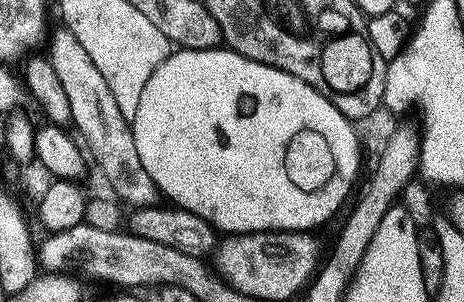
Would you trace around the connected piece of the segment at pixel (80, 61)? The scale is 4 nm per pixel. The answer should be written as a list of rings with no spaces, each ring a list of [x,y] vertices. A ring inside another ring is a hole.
[[[60,29],[55,36],[53,35],[49,39],[49,47],[51,43],[49,58],[62,88],[65,89],[74,130],[78,132],[81,139],[83,134],[82,142],[94,166],[95,163],[99,166],[100,173],[107,178],[108,185],[115,190],[114,198],[131,209],[160,206],[159,186],[155,184],[153,177],[149,177],[149,173],[145,173],[145,165],[141,165],[132,124],[118,108],[117,101],[114,100],[113,93],[105,82],[105,77],[101,77],[101,71],[97,69],[97,65],[93,65],[89,53],[85,53],[81,41],[77,41],[77,37],[73,37],[71,31]]]

